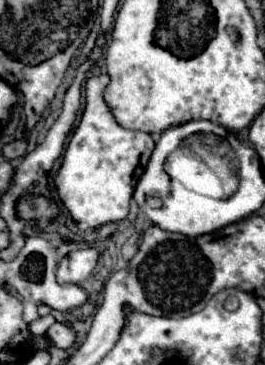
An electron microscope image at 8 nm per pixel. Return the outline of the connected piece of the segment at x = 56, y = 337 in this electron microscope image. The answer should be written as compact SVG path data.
M54 324L50 328L50 342L56 346L56 348L68 348L74 344L74 338L76 338L76 332L66 326L66 324Z

